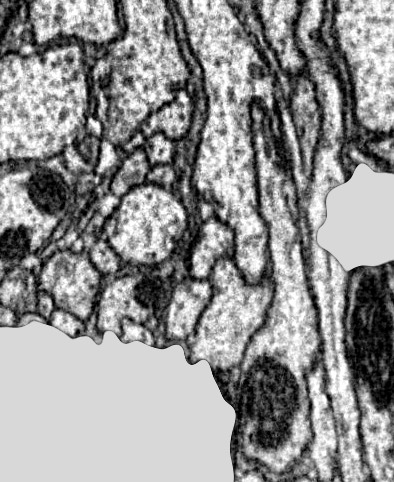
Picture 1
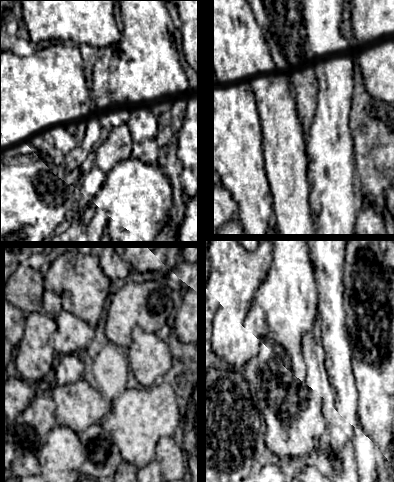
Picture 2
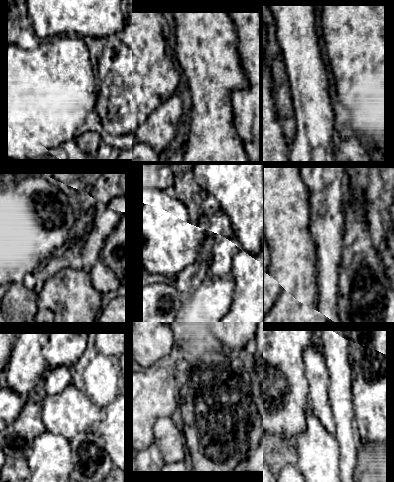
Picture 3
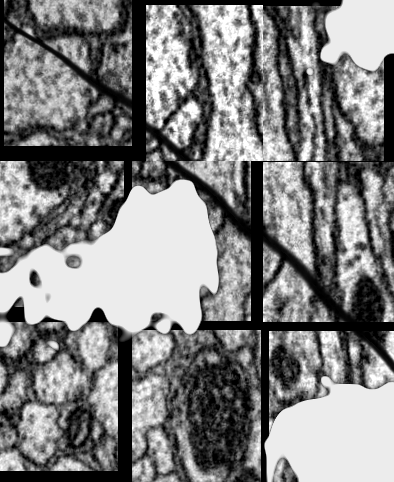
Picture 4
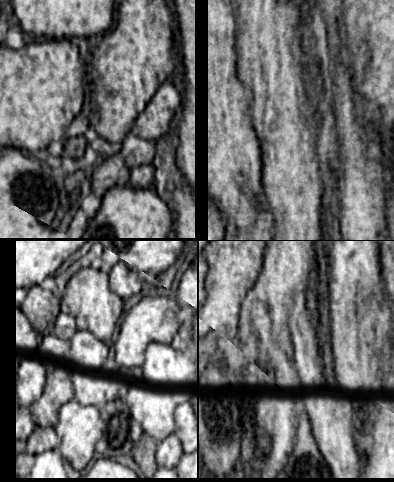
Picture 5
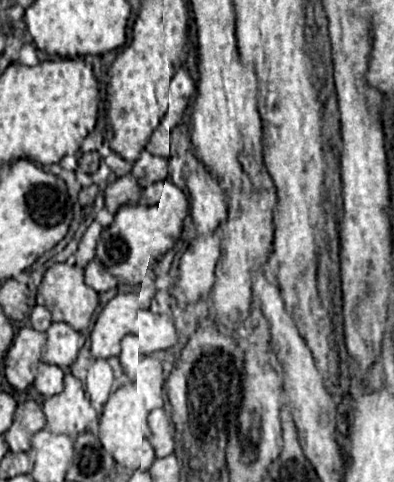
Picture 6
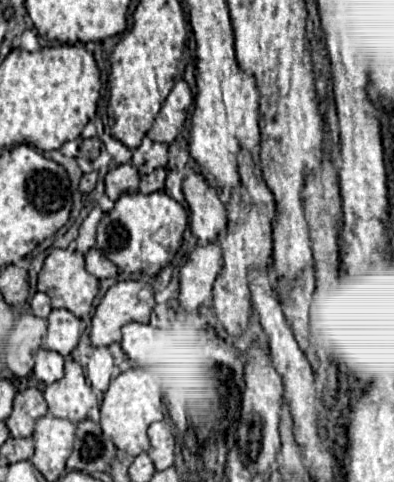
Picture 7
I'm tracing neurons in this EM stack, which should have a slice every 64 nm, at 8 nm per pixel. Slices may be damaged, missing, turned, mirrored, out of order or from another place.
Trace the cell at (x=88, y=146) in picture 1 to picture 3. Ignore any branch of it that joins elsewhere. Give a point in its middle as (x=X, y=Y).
(x=88, y=143)

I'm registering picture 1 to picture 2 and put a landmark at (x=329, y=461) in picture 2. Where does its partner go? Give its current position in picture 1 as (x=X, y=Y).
(x=313, y=458)

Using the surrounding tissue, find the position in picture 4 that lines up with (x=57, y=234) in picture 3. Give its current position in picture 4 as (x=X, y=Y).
(x=57, y=193)

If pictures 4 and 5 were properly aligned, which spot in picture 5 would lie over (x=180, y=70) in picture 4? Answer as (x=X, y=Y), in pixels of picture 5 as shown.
(x=160, y=54)

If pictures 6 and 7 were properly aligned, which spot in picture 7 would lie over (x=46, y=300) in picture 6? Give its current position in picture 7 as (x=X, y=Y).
(x=47, y=286)

